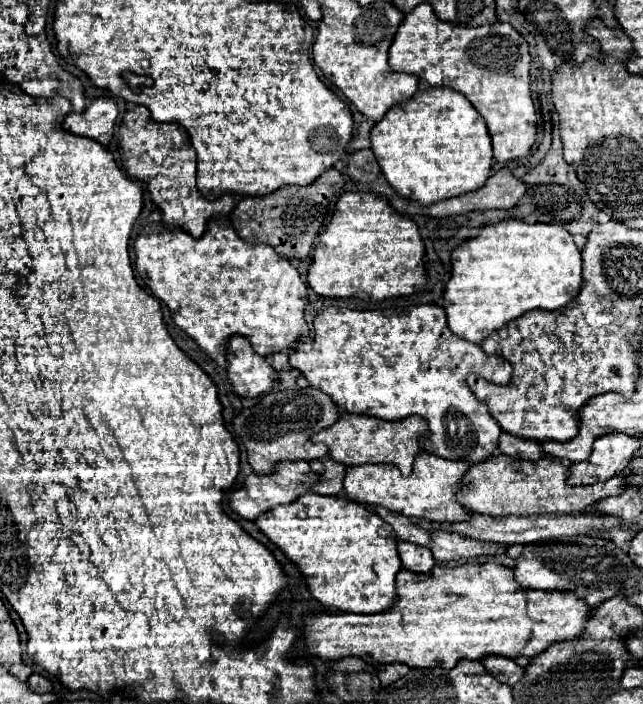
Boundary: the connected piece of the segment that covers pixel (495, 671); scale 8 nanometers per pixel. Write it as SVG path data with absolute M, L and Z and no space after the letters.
M485 657L481 663L485 665L485 669L487 669L495 679L499 679L499 681L511 685L511 687L515 687L515 685L523 679L523 675L525 675L523 667L519 667L519 665L517 665L515 661L511 661L511 659Z

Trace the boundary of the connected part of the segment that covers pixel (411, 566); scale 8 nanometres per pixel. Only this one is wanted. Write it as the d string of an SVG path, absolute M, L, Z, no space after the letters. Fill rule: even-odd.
M399 541L399 557L403 561L403 567L415 573L431 573L435 567L435 559L427 547L419 547L413 543Z

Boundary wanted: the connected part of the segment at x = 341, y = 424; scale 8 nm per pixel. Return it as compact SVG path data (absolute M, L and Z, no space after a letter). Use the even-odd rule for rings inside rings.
M341 413L335 425L325 427L323 431L311 437L313 443L325 443L329 449L331 459L351 467L363 463L393 463L399 467L403 475L411 473L411 465L415 455L421 451L417 439L419 435L427 433L427 425L419 417L407 417L399 421L383 421L369 415L355 415L355 413Z

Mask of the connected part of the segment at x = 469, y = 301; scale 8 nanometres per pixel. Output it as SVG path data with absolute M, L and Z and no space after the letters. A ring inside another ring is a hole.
M499 221L499 223L489 223L483 227L483 231L461 243L453 253L451 253L451 263L453 263L453 277L445 287L443 295L443 309L447 313L447 323L449 329L471 343L483 343L487 335L499 331L501 327L507 327L511 321L519 319L523 313L533 311L533 309L543 309L543 311L557 311L571 303L583 285L583 275L581 275L581 251L575 245L571 233L567 233L559 225L545 225L545 223L535 223L529 225L525 221Z

